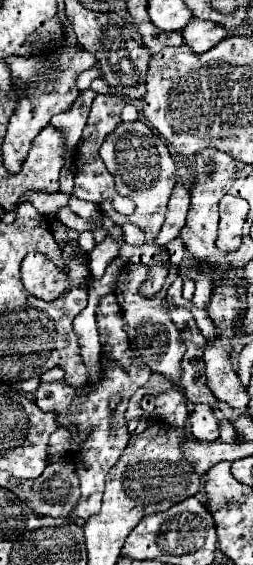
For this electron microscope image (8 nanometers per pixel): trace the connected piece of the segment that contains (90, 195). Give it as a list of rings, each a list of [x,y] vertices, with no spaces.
[[[83,134],[79,144],[79,156],[75,158],[75,190],[79,200],[101,204],[111,200],[116,211],[130,215],[135,204],[129,197],[122,197],[113,190],[113,176],[99,158],[101,142],[107,134]]]

